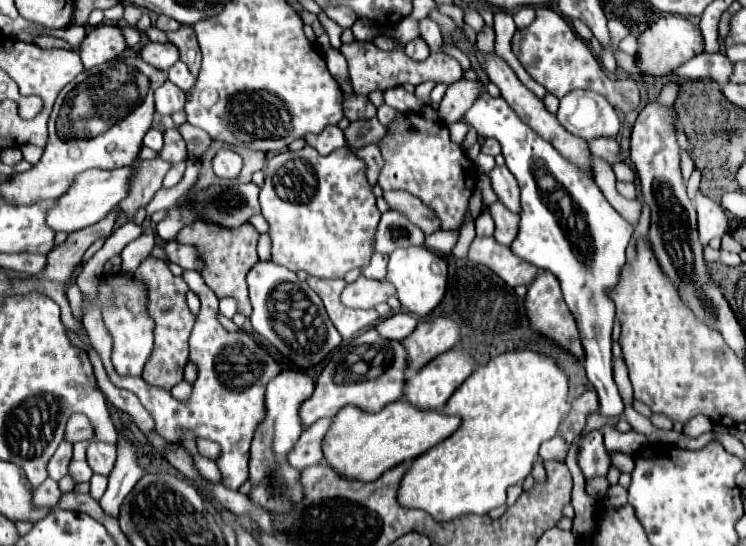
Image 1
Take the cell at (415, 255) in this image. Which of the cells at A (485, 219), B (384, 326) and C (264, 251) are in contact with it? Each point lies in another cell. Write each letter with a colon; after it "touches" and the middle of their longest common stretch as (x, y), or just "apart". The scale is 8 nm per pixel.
A: apart
B: touches (410, 313)
C: apart

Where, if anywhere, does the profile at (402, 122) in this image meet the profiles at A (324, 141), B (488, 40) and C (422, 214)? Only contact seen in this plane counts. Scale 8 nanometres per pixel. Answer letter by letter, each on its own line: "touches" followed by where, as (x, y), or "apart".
A: apart
B: apart
C: touches (420, 200)

